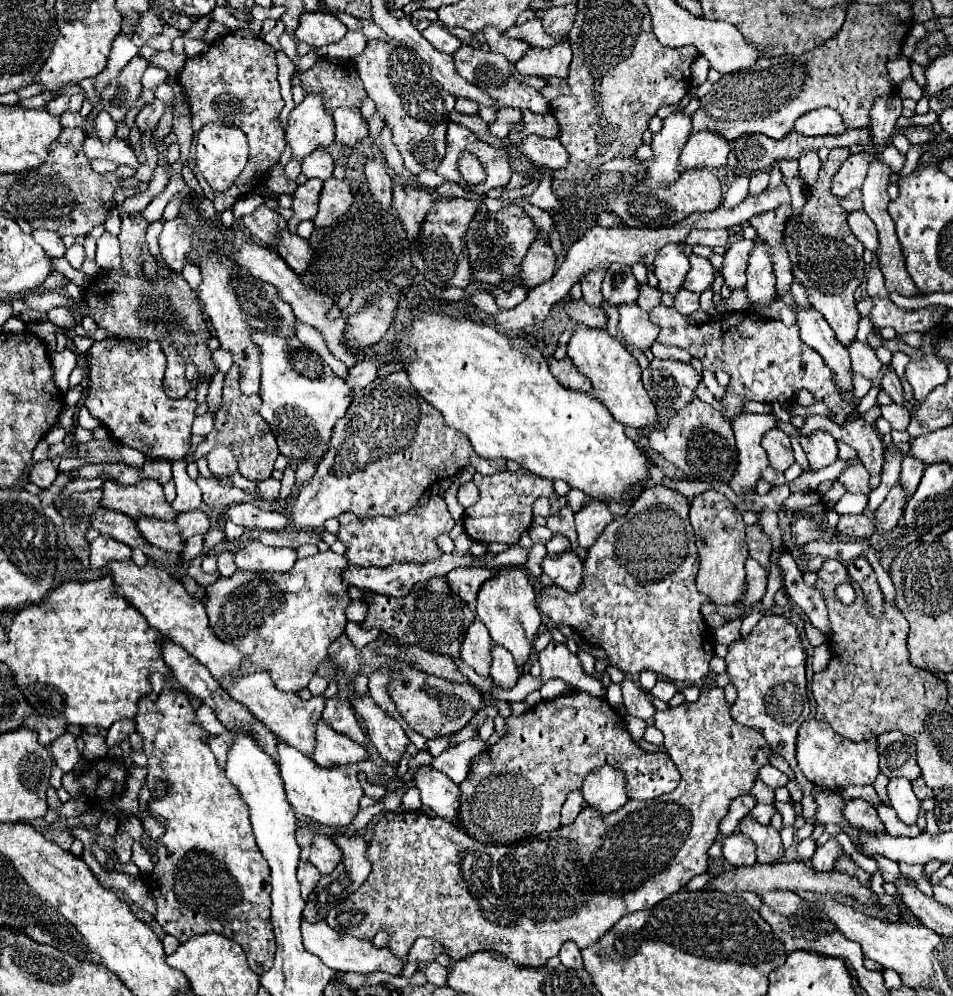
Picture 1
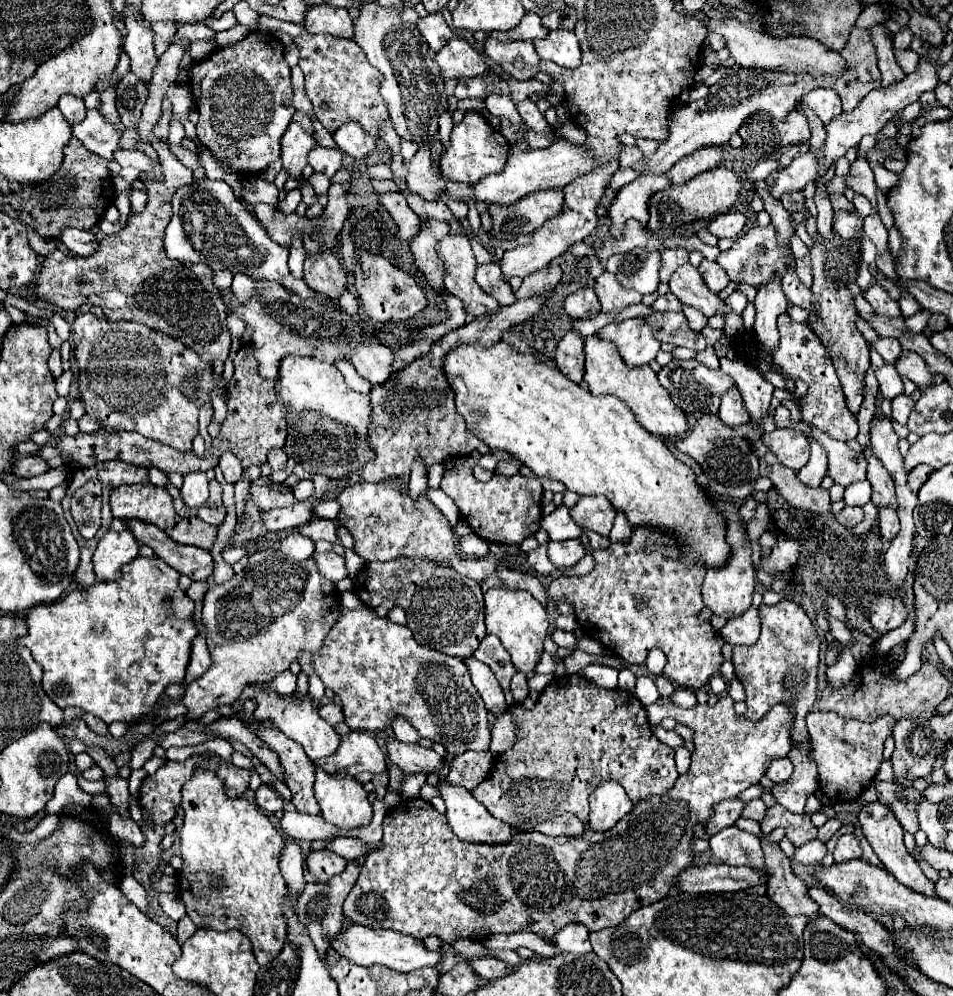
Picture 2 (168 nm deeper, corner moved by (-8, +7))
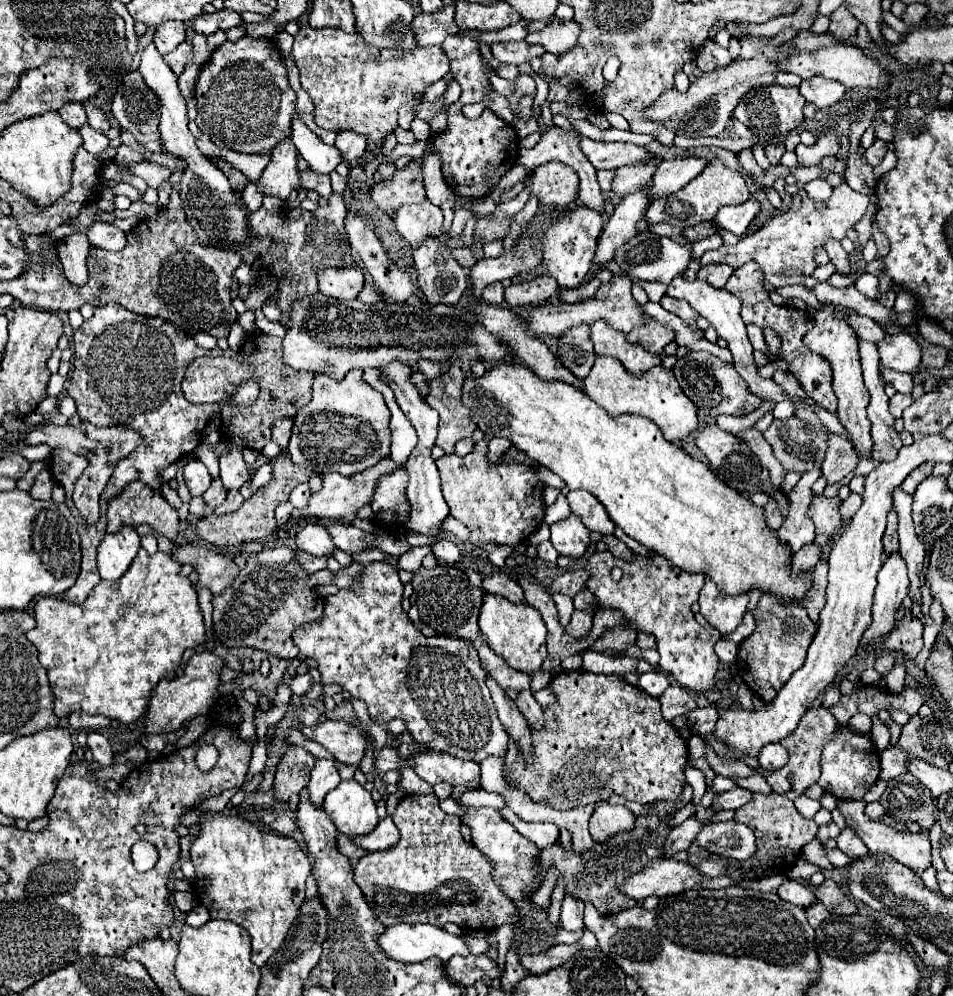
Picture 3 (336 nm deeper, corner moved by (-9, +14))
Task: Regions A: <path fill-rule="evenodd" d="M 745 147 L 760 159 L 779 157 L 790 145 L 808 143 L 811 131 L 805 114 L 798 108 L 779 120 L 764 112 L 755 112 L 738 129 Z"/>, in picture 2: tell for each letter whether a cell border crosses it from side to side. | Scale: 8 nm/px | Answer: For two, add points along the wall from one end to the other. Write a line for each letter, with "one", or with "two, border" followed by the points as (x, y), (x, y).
A: one

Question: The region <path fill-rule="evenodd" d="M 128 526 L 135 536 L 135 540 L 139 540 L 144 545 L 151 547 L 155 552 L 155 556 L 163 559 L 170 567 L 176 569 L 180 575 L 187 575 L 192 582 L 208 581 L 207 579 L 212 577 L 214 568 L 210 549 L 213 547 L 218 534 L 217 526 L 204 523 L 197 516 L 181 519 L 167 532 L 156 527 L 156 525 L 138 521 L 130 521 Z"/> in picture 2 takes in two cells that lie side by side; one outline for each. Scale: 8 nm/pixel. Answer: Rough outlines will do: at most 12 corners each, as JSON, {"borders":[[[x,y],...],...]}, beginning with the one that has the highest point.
{"borders":[[[193,516],[167,535],[176,543],[210,550],[217,526]],[[130,521],[135,540],[192,582],[208,581],[210,550],[176,543],[150,523]]]}

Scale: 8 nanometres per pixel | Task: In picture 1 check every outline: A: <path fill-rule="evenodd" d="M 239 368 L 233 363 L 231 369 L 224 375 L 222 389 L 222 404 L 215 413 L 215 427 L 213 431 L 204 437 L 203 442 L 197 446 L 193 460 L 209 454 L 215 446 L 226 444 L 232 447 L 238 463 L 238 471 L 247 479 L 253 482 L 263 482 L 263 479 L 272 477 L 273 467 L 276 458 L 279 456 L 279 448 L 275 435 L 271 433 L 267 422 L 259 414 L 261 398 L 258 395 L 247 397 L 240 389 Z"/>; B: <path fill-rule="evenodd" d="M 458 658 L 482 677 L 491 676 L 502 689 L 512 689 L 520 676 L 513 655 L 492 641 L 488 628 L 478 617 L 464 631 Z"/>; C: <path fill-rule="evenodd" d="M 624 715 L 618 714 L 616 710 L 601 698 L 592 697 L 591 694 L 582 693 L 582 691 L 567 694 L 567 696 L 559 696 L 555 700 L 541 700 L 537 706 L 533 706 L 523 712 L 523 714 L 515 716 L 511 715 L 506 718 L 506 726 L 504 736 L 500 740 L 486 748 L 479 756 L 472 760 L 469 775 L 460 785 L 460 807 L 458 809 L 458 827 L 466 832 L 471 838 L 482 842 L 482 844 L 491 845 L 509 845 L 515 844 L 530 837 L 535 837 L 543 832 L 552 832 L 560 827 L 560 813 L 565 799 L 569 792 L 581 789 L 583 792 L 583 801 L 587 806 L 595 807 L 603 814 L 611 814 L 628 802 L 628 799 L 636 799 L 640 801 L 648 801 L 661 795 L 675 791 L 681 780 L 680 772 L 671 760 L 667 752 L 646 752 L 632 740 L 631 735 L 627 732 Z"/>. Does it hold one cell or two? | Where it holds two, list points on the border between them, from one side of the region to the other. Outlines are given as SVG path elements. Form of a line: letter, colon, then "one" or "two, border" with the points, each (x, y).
A: one
B: two, border (492, 641), (489, 651), (490, 675)
C: two, border (581, 788), (584, 777), (595, 766), (608, 763), (623, 772), (628, 798)

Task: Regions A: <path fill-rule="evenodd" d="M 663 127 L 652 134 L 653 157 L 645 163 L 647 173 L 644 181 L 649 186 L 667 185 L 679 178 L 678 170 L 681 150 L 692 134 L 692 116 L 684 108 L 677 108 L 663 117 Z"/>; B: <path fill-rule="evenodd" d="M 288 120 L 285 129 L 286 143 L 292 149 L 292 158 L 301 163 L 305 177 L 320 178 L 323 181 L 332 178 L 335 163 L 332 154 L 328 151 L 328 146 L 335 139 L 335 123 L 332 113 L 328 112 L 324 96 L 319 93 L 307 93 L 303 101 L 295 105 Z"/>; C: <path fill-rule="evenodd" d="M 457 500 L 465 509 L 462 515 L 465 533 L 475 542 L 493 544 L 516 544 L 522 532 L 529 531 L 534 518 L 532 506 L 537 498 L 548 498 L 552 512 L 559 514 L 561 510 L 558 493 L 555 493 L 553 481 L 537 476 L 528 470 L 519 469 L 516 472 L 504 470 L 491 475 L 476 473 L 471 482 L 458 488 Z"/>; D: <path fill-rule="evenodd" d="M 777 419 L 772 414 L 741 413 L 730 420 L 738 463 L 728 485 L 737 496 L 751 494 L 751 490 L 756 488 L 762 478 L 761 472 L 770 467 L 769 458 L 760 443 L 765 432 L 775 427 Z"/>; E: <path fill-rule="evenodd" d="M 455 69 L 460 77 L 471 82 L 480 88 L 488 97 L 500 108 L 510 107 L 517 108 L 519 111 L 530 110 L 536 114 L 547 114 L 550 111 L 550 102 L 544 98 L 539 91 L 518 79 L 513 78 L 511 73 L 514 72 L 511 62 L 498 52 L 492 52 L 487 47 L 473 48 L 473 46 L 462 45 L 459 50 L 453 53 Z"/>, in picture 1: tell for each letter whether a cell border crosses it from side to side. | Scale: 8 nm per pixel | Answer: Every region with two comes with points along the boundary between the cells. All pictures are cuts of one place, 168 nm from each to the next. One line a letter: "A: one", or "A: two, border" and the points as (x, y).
A: one
B: two, border (327, 149), (316, 147), (301, 163)
C: two, border (472, 480), (478, 490), (479, 498), (465, 509)
D: one
E: one

